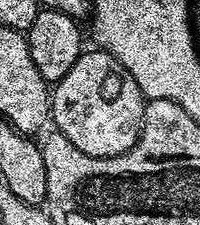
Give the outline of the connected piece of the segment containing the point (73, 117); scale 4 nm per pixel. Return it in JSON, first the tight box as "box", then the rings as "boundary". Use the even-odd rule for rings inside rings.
{"box":[50,49,148,157],"boundary":[[[101,49],[93,50],[83,50],[76,65],[64,73],[60,82],[53,84],[50,119],[56,130],[68,137],[80,153],[88,157],[116,157],[136,145],[148,100],[132,73],[128,73],[116,57]]]}

